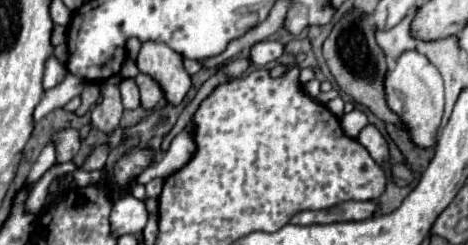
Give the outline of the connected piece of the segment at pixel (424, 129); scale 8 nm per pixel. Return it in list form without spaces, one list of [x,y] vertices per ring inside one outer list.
[[[417,51],[401,53],[395,67],[385,73],[385,97],[389,109],[399,117],[417,147],[427,149],[437,145],[437,131],[443,117],[443,79],[425,55]]]

